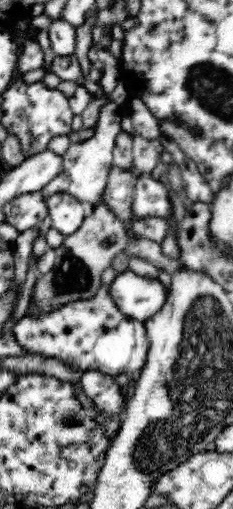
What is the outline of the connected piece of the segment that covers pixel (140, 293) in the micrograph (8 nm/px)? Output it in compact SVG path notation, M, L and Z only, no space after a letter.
M128 269L115 276L109 296L123 315L142 322L155 315L166 302L163 283L140 277Z

